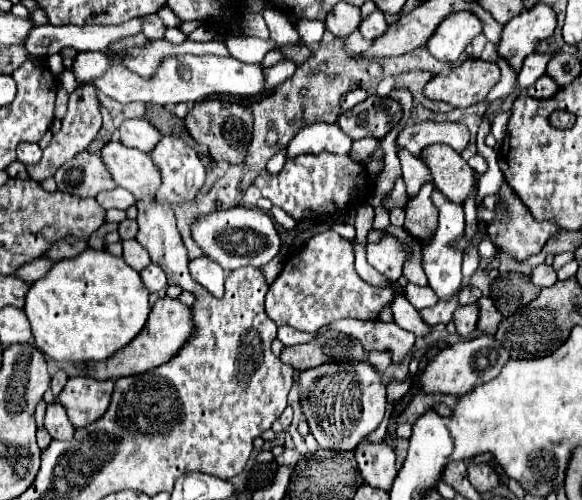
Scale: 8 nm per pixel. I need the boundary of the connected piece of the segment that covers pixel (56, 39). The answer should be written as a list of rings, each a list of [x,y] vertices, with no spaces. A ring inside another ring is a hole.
[[[140,16],[132,18],[124,24],[118,24],[118,26],[112,26],[112,24],[90,24],[90,26],[44,24],[44,26],[36,26],[34,32],[30,32],[24,48],[28,50],[30,56],[36,56],[36,58],[48,58],[50,54],[56,54],[66,46],[74,46],[76,50],[106,50],[112,42],[118,42],[118,40],[128,38],[128,36],[136,36],[138,32],[142,32],[142,18]]]

